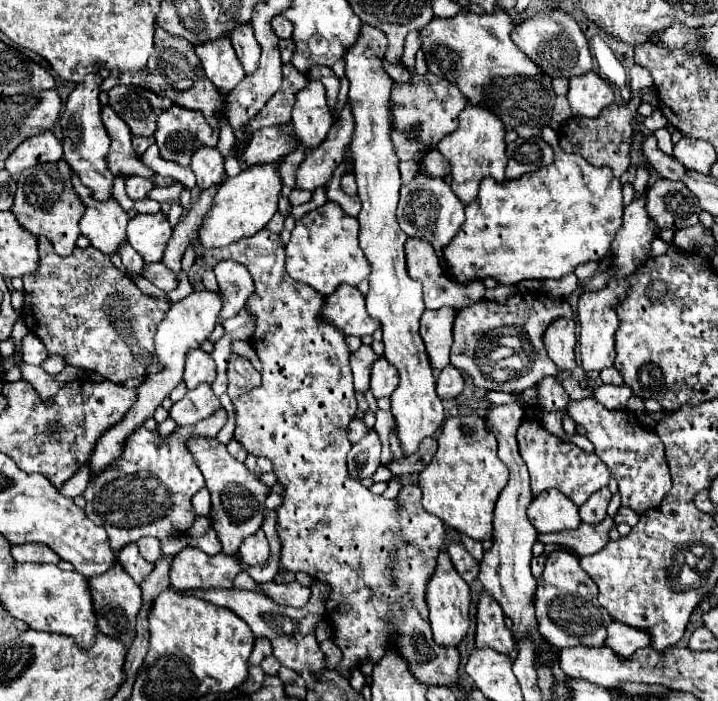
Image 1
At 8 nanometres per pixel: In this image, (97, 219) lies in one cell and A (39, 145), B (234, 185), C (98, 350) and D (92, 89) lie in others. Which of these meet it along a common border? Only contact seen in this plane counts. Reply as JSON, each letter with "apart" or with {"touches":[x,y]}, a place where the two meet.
{"A":"apart","B":"apart","C":{"touches":[99,249]},"D":{"touches":[88,188]}}

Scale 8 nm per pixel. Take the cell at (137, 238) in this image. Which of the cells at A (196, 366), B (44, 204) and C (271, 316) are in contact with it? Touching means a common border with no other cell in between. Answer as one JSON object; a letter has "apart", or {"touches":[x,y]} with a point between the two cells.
{"A":"apart","B":"apart","C":"apart"}

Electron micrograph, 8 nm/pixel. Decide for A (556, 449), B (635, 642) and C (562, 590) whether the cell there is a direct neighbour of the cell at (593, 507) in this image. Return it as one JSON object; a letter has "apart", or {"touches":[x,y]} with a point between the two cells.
{"A":{"touches":[591,495]},"B":"apart","C":"apart"}

